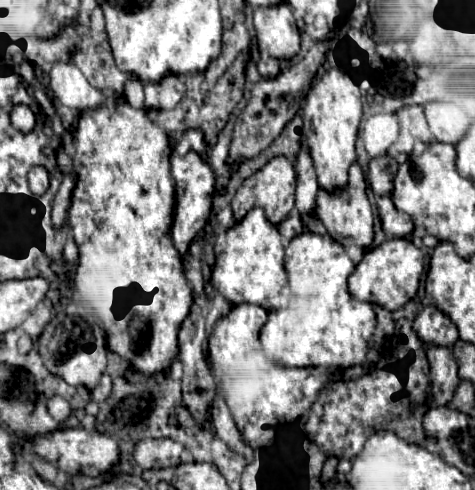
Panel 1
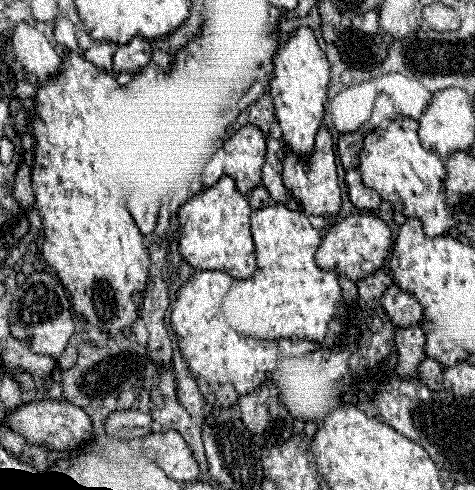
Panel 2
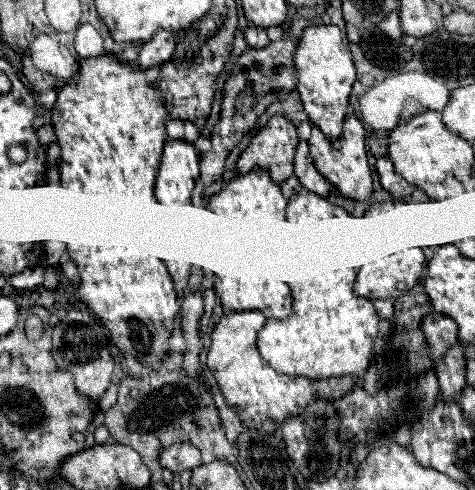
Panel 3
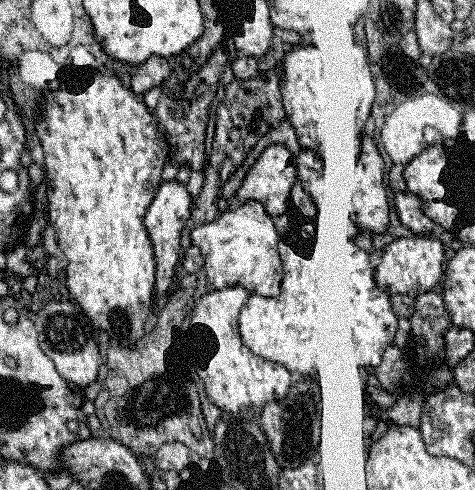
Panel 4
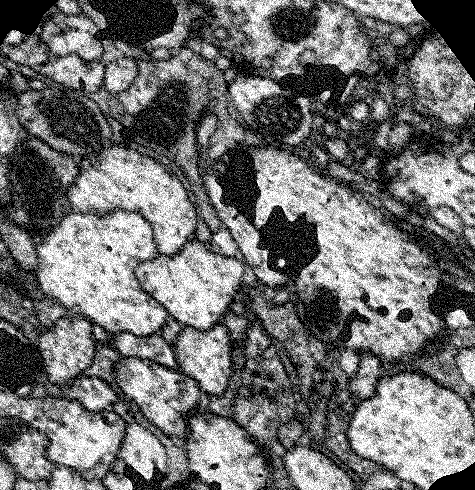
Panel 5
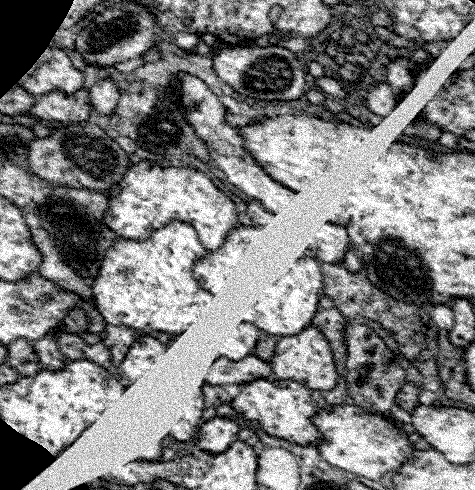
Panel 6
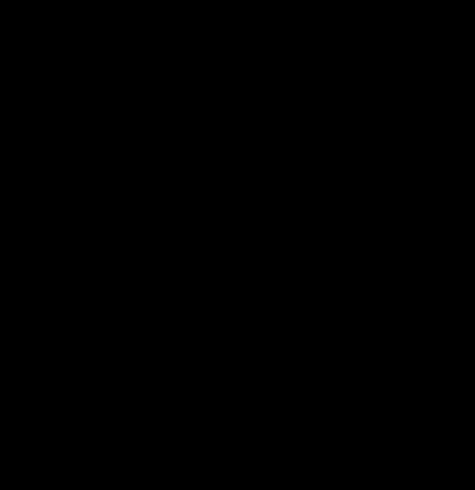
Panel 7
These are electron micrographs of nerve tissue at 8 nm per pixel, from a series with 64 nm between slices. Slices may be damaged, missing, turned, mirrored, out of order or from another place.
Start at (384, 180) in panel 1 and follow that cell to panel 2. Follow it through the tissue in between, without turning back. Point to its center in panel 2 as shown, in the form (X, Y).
(350, 146)

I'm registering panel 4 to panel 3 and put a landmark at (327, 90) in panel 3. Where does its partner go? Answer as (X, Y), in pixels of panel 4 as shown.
(318, 119)

